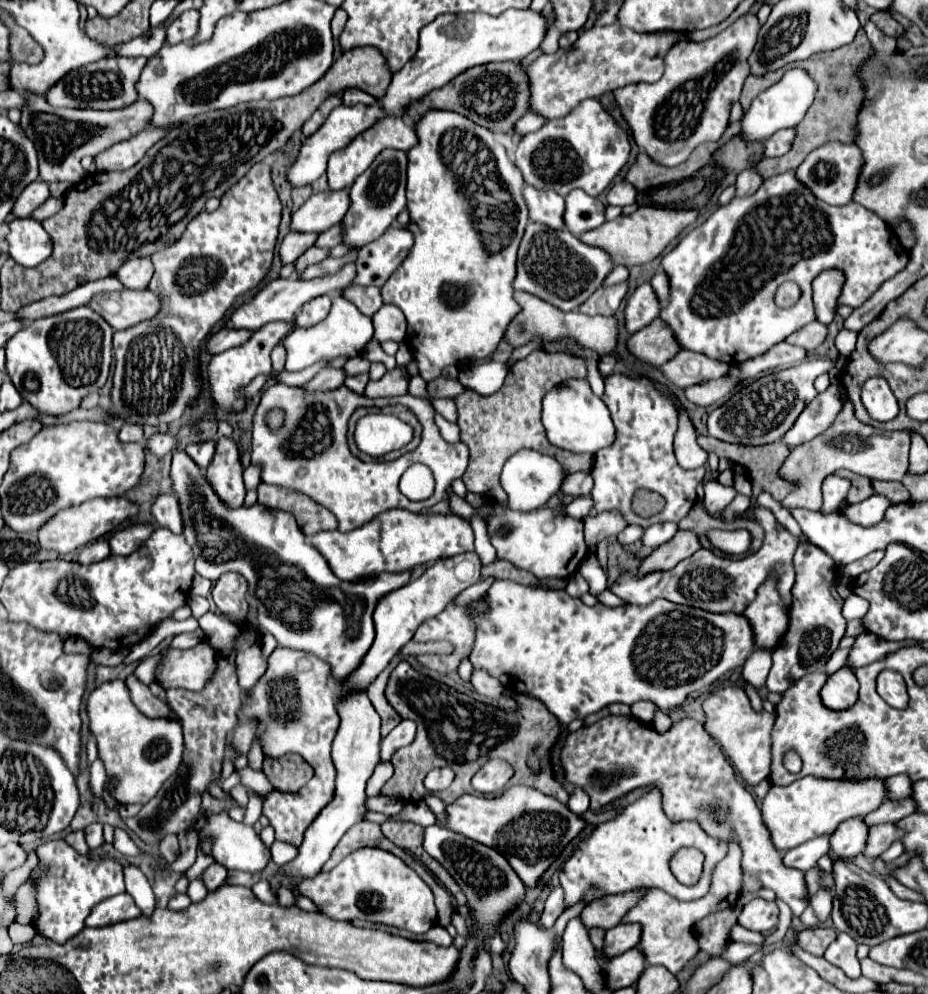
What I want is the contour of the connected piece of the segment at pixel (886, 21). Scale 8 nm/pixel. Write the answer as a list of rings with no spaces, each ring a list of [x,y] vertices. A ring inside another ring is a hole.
[[[874,12],[872,16],[870,16],[870,20],[884,32],[884,34],[888,34],[888,36],[894,36],[896,38],[896,34],[900,32],[900,28],[896,30],[896,20],[892,18],[892,14],[890,12]]]

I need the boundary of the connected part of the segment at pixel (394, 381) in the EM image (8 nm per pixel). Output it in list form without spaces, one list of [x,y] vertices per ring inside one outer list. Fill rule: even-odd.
[[[394,368],[390,372],[384,374],[384,378],[370,382],[368,390],[364,392],[370,398],[376,396],[404,396],[408,394],[408,382],[410,382],[410,374],[406,368]]]

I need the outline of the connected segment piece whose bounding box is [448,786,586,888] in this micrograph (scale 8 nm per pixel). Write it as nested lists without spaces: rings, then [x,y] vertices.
[[[512,786],[496,798],[464,794],[448,806],[448,828],[468,836],[470,840],[500,850],[526,888],[538,886],[542,874],[550,868],[566,844],[584,830],[584,826],[586,820],[570,812],[566,804],[530,786]]]

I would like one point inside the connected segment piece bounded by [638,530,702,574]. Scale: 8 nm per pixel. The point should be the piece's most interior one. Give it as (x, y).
(685, 543)

